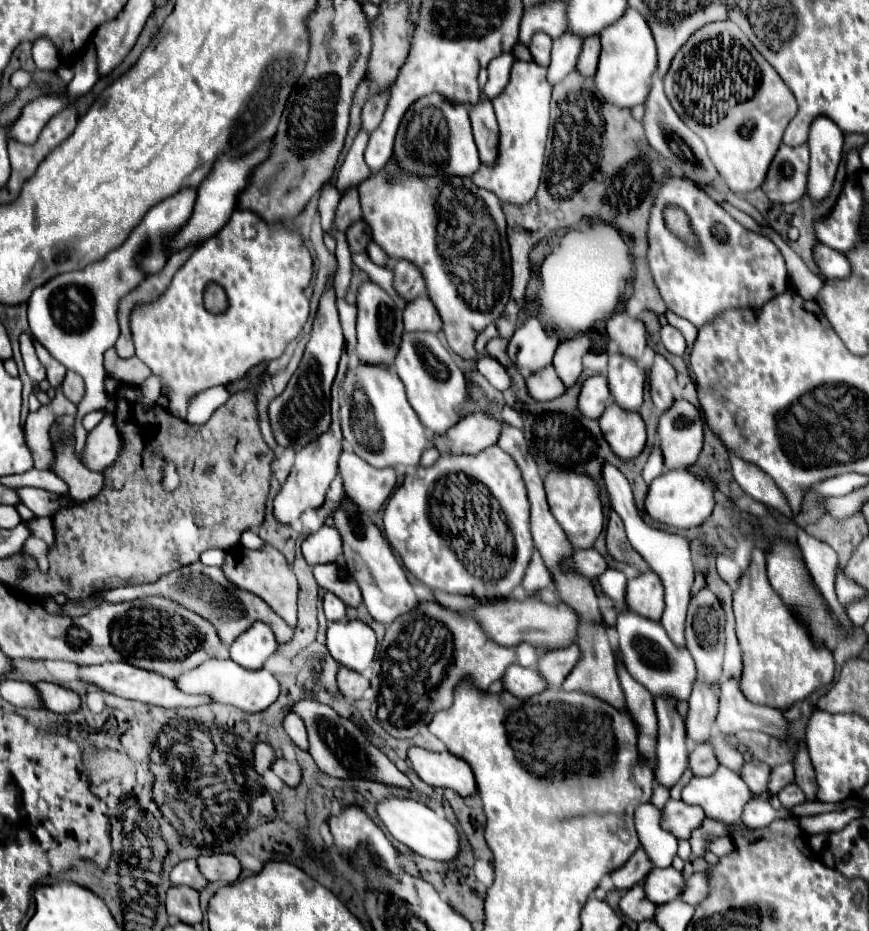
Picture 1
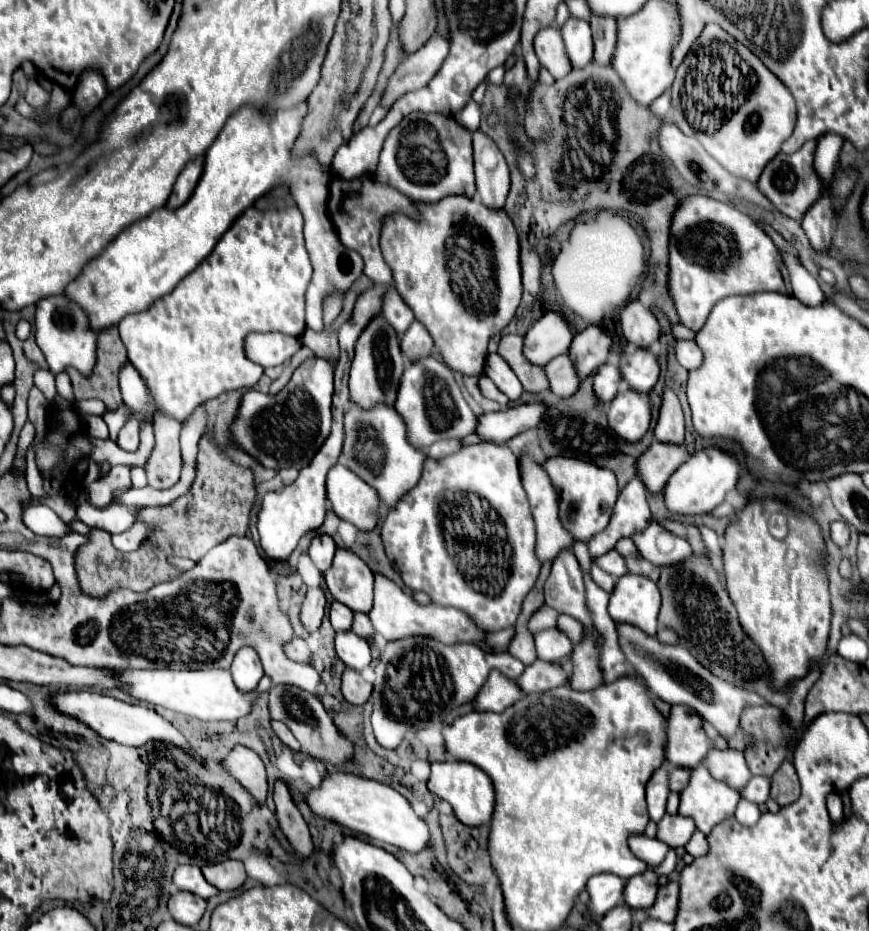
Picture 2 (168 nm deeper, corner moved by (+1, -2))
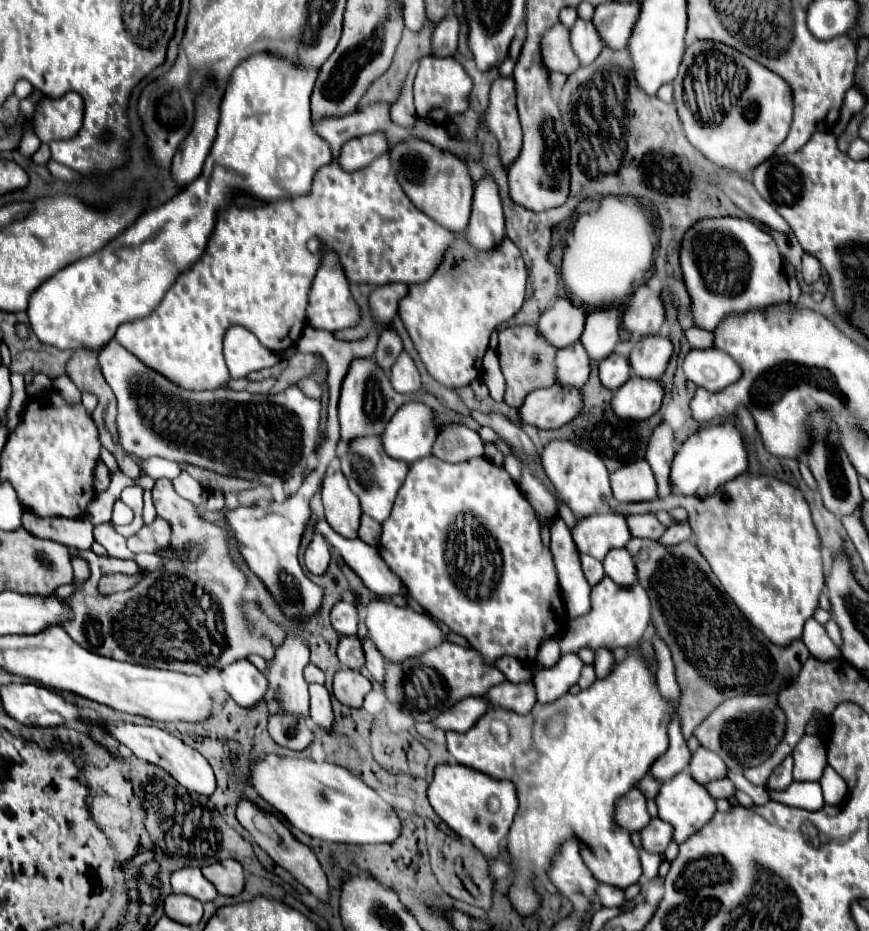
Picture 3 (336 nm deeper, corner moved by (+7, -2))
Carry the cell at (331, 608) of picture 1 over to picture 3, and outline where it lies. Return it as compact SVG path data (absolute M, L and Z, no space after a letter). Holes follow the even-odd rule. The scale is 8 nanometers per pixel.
M338 600L332 606L330 622L340 636L354 636L356 628L358 628L358 612L356 612L354 604L348 600Z

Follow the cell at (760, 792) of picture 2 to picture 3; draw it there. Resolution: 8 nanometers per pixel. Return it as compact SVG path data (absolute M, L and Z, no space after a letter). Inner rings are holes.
M730 778L710 782L710 784L706 784L706 788L714 798L732 798L736 794L736 786L734 786L734 782Z

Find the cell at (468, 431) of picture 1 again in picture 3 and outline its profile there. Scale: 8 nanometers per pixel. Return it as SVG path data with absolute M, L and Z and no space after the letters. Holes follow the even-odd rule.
M554 384L528 394L524 404L518 408L518 414L524 424L536 428L560 428L578 416L580 406L582 396L578 388Z

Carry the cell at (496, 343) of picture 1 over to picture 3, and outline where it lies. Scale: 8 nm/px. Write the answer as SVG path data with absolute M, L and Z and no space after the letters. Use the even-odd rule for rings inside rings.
M512 326L500 332L500 344L498 344L498 356L500 366L506 376L506 396L504 402L518 408L526 394L530 394L536 388L548 388L554 380L554 354L556 348L548 344L544 338L540 338L538 330L534 326Z

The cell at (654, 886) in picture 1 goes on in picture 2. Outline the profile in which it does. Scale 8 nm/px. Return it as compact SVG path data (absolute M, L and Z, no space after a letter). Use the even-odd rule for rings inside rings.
M646 870L644 874L638 874L626 880L624 902L634 910L646 908L654 904L656 892L658 892L658 876L652 870Z

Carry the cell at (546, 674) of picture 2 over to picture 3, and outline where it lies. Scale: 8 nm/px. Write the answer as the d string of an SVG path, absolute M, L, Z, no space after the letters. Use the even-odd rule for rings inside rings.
M506 680L498 686L494 686L492 690L488 690L486 700L492 706L514 710L518 714L528 714L532 710L532 706L536 704L536 688L530 680L520 682L520 684Z

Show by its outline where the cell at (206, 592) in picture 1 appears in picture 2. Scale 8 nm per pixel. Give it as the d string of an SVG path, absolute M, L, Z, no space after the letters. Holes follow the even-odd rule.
M294 638L292 642L286 644L286 656L300 664L310 664L310 660L312 660L312 652L302 638Z

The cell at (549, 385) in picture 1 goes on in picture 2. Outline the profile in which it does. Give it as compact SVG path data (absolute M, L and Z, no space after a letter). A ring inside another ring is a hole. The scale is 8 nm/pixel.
M562 354L562 356L554 358L552 362L548 362L546 374L550 380L552 394L556 394L560 398L568 398L570 394L574 394L574 390L578 390L578 386L582 382L582 378L578 376L576 366L568 354Z

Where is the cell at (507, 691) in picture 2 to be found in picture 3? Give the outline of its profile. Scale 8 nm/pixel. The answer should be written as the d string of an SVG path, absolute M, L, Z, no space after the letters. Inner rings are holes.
M476 696L476 698L464 698L460 702L456 702L452 708L444 710L444 714L440 714L438 718L434 718L432 722L436 726L440 726L444 732L454 730L454 732L466 732L470 730L478 718L488 710L488 702L484 702L484 696Z

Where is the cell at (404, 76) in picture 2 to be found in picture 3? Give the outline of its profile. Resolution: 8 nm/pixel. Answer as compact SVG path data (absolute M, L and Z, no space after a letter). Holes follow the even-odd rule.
M452 14L446 16L432 34L432 56L436 58L452 56L458 44L458 30L460 30L458 20Z

